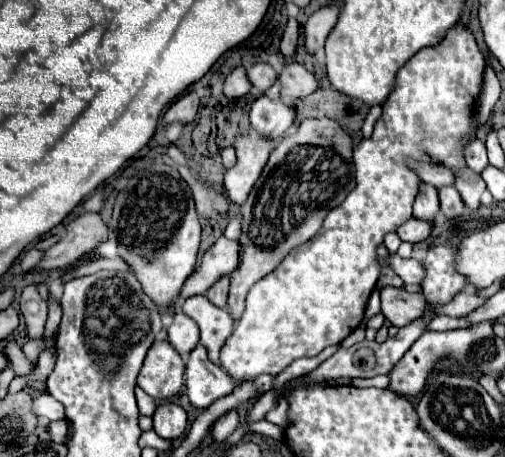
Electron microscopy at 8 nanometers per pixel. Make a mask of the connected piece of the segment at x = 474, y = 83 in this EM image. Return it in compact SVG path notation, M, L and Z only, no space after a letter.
M454 25L442 43L426 47L416 53L396 77L396 87L384 103L384 113L378 119L370 139L364 139L354 149L356 165L356 189L350 191L346 201L330 211L322 229L304 245L296 247L288 257L264 279L260 279L246 297L246 311L234 325L232 335L222 347L220 361L222 369L234 379L256 377L262 373L278 375L294 359L314 357L328 345L342 343L362 321L366 301L376 285L380 267L376 263L376 247L382 243L386 233L396 231L412 215L412 203L418 193L420 177L406 167L408 159L442 163L450 169L464 167L464 145L474 139L472 117L474 103L480 95L480 83L486 61L476 45L470 29Z

